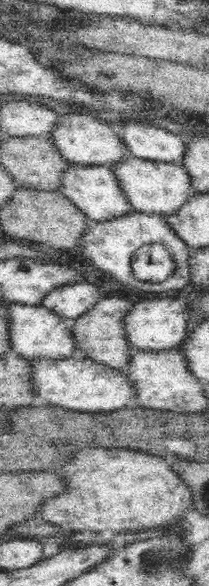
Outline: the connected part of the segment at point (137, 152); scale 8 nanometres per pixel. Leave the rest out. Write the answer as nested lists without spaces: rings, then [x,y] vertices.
[[[126,119],[126,121],[119,122],[124,122],[124,129],[120,130],[124,131],[121,140],[132,154],[132,157],[173,164],[181,163],[182,156],[186,152],[186,146],[184,146],[185,139],[182,136],[172,133],[166,130],[166,128],[162,129],[159,126],[145,125],[143,121],[136,123],[136,121]]]

